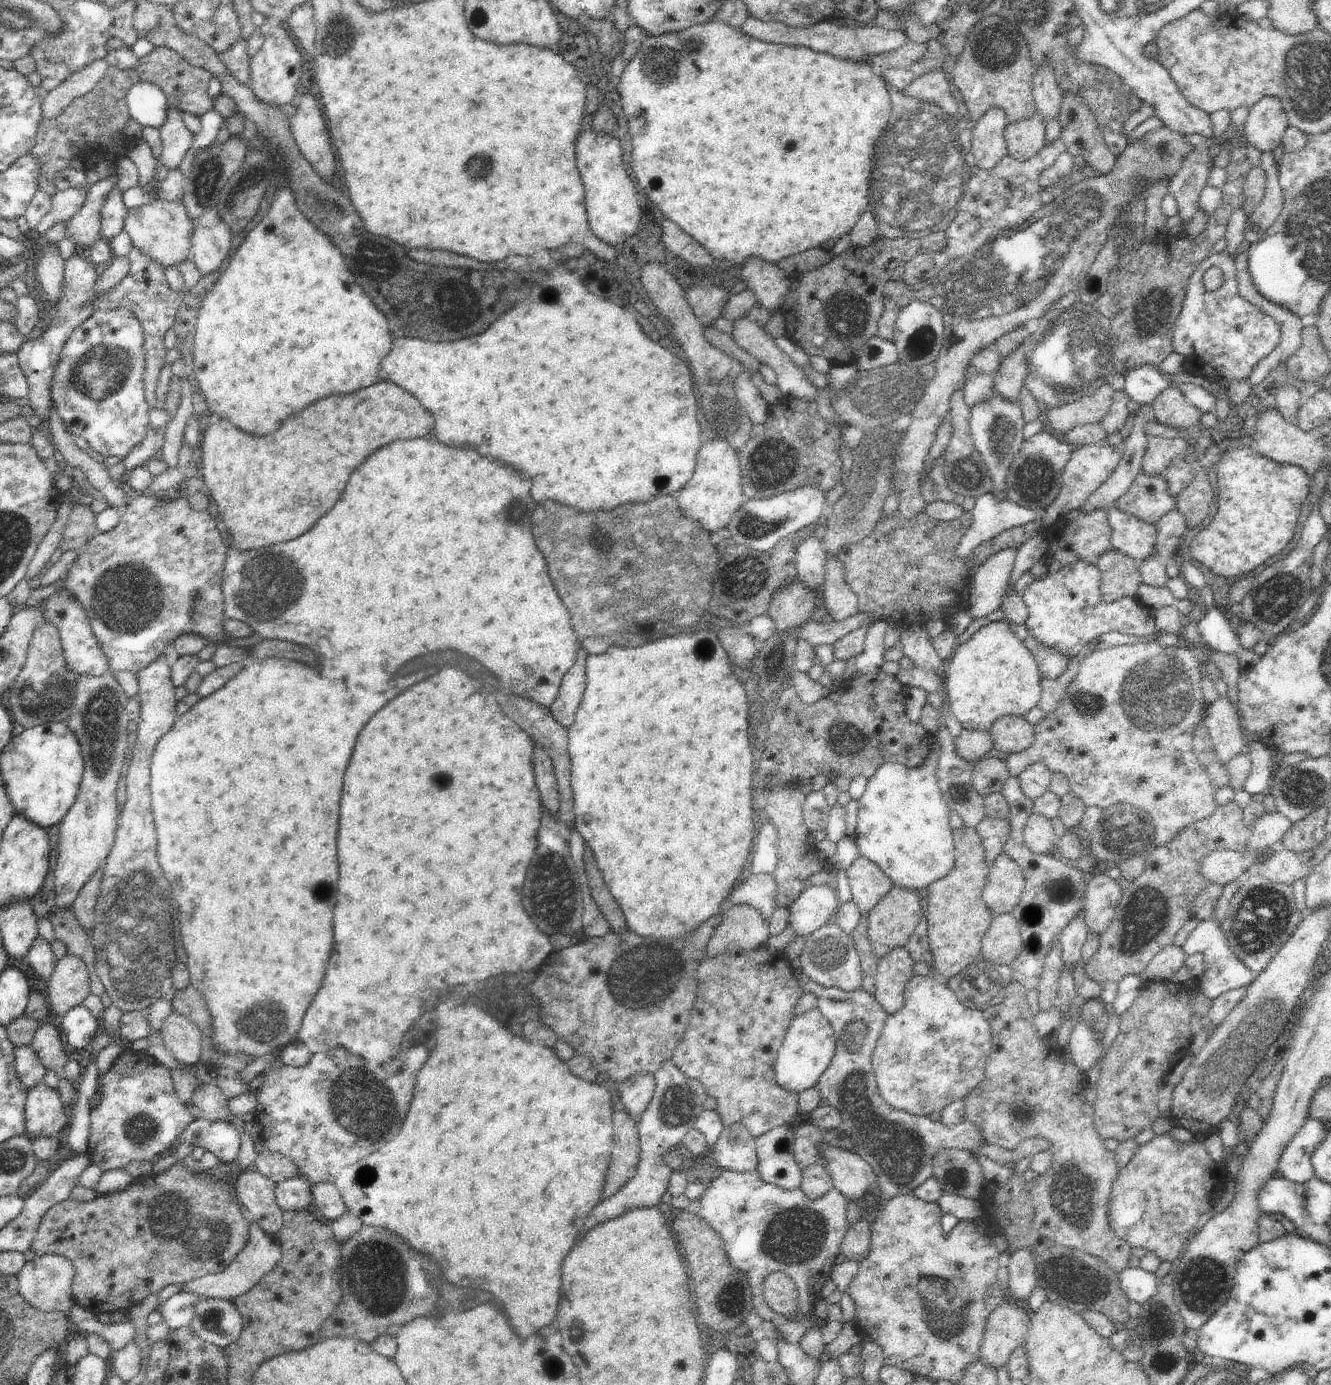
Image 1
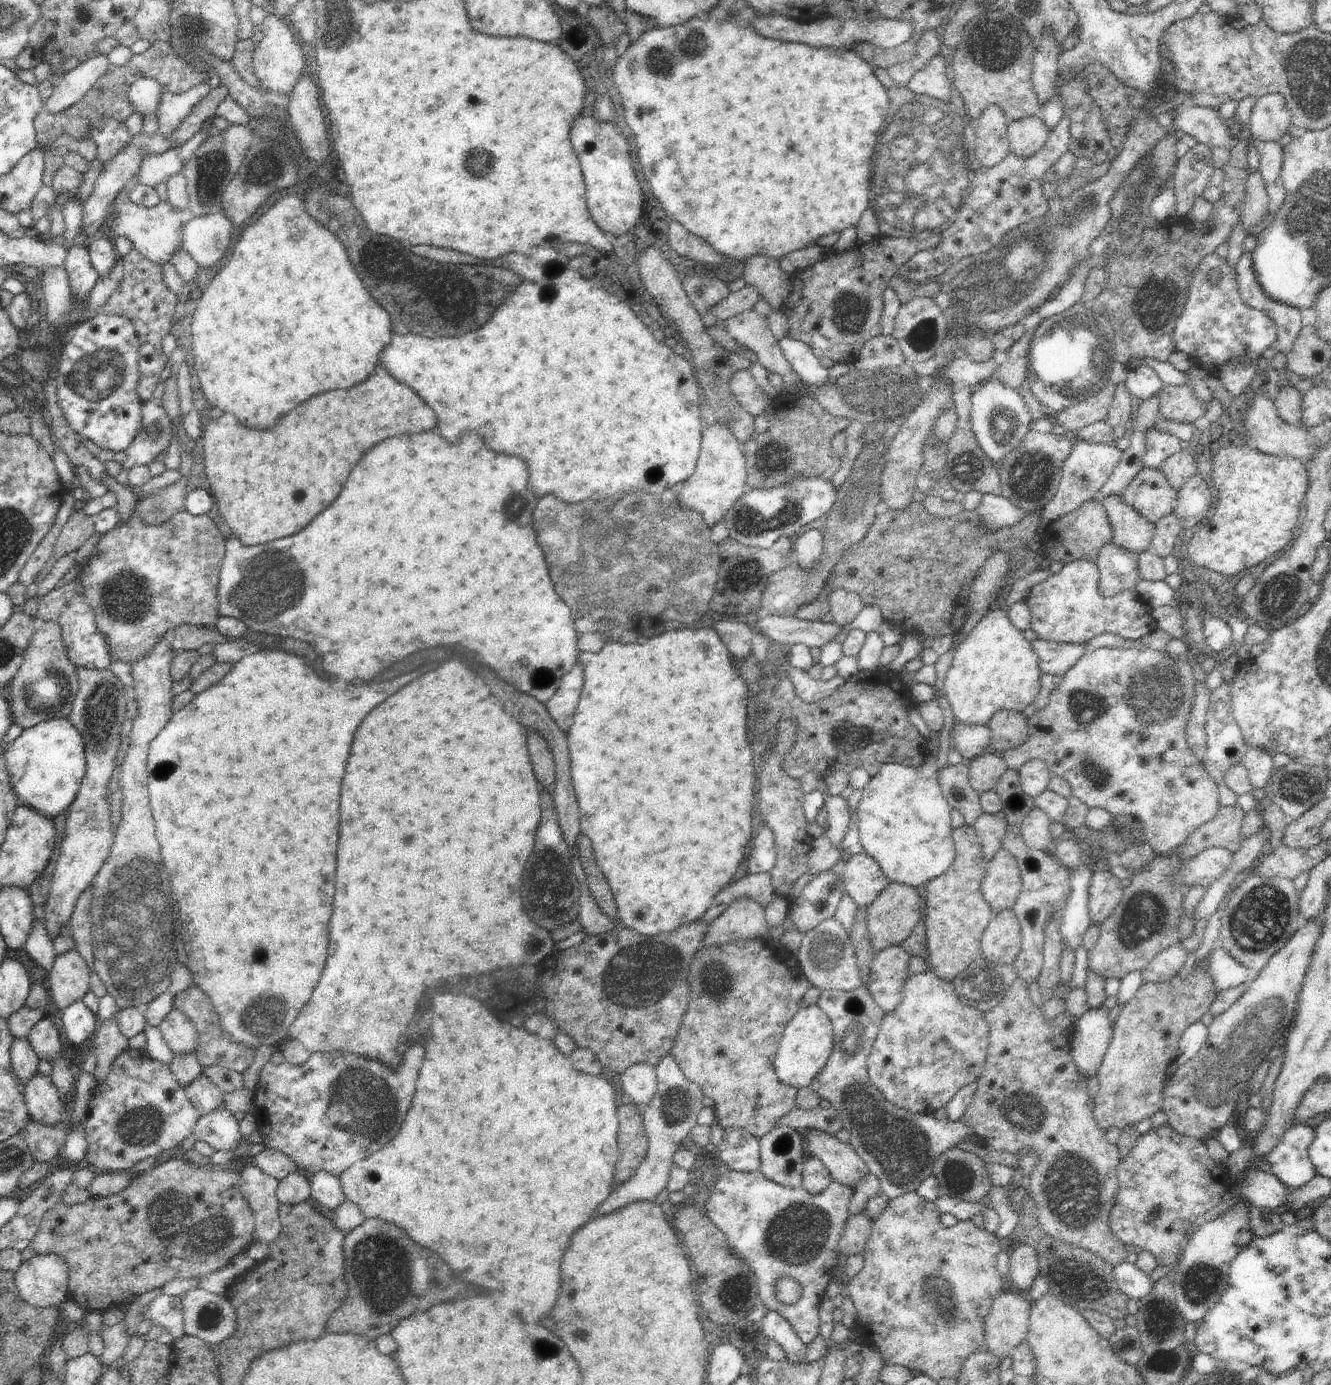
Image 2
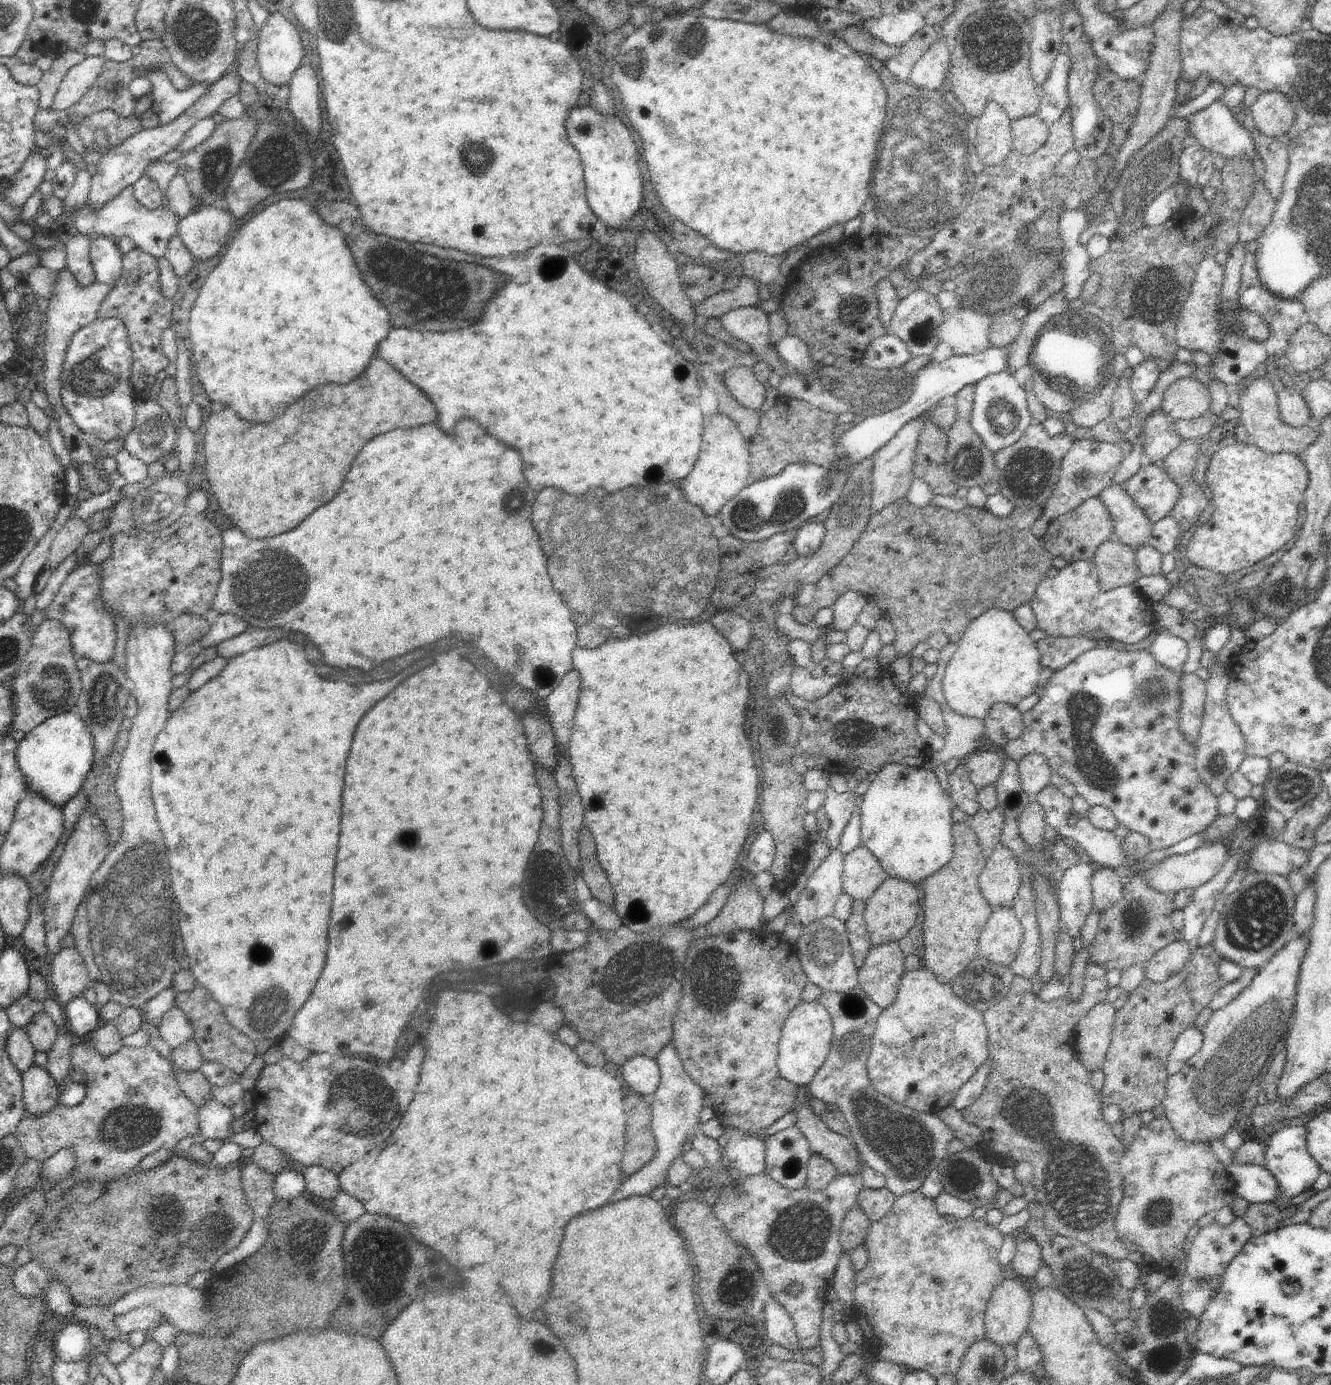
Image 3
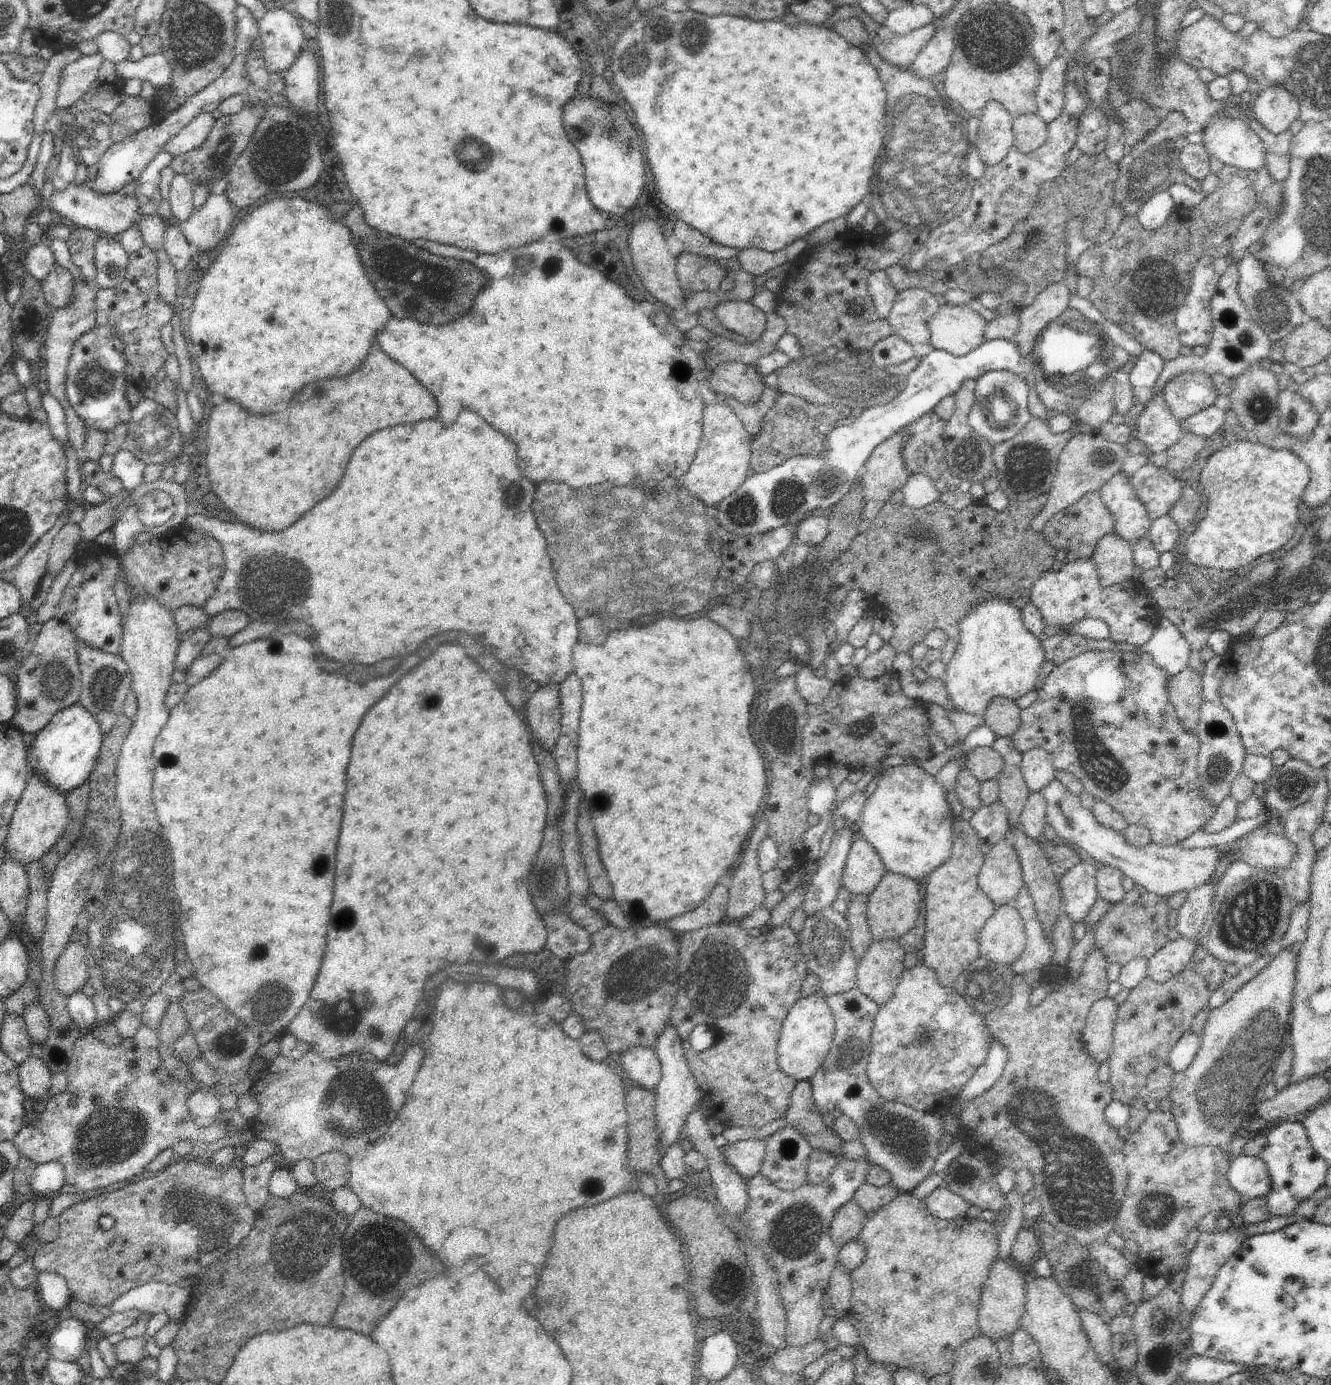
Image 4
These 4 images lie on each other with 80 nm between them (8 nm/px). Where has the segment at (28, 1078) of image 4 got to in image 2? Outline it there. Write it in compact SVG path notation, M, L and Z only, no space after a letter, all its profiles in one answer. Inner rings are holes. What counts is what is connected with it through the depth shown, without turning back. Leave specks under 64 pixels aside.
M39 1072L29 1080L24 1089L25 1103L29 1117L40 1124L58 1124L59 1108L63 1105L58 1090L50 1077Z

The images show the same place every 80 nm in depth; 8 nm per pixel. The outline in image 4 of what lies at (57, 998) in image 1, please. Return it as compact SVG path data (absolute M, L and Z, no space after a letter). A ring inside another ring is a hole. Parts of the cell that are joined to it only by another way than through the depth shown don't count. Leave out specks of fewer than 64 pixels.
M81 941L69 942L55 964L54 980L58 990L69 998L81 991L90 978L87 957L89 947Z

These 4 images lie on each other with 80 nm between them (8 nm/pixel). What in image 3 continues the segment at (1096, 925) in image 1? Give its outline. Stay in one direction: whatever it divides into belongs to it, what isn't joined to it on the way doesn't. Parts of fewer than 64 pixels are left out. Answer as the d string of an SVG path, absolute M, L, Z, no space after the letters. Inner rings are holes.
M1097 867L1091 885L1095 912L1106 912L1122 898L1123 886L1115 869Z

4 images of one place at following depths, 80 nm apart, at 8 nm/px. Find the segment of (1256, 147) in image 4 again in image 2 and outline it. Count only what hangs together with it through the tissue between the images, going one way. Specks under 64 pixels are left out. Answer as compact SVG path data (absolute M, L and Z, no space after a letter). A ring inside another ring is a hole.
M1189 103L1175 106L1172 118L1173 126L1180 130L1180 134L1194 136L1200 143L1215 146L1229 147L1240 142L1244 135L1232 136L1229 123L1218 118L1218 111L1210 107L1197 107Z

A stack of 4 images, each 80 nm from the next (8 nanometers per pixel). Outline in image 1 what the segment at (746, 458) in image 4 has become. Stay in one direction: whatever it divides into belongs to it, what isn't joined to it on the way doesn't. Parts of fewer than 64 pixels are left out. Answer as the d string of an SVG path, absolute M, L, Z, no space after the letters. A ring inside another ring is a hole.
M716 435L716 440L702 446L699 450L694 474L686 482L684 488L679 490L676 502L682 509L684 516L698 522L706 532L716 532L726 528L732 515L744 504L742 490L742 470L736 452L732 450L726 440Z

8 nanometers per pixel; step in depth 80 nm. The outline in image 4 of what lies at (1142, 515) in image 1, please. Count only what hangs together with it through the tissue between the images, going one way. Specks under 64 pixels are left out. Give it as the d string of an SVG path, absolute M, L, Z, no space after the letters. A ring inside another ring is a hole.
M1150 461L1129 476L1129 485L1134 489L1138 500L1146 508L1149 519L1154 522L1161 516L1168 515L1170 509L1180 500L1183 482L1170 473L1166 467L1157 467Z

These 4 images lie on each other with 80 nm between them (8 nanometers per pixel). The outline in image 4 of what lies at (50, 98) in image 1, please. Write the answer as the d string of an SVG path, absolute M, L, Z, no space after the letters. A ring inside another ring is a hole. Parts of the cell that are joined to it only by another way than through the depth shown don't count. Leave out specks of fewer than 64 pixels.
M100 52L82 55L62 71L55 98L56 110L68 109L71 104L86 94L104 61L105 58Z

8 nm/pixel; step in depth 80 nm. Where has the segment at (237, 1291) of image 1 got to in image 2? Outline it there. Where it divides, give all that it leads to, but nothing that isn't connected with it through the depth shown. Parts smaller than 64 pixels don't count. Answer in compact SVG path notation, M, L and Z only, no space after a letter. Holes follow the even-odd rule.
M254 1241L226 1266L200 1278L197 1287L228 1298L231 1289L270 1256L270 1250L270 1244Z

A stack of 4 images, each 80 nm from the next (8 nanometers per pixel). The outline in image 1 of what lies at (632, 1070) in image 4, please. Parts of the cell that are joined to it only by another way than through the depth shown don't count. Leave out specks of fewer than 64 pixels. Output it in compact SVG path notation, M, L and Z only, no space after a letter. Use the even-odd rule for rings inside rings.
M640 1073L628 1078L621 1086L619 1107L632 1118L640 1119L653 1097L656 1088L655 1075Z

